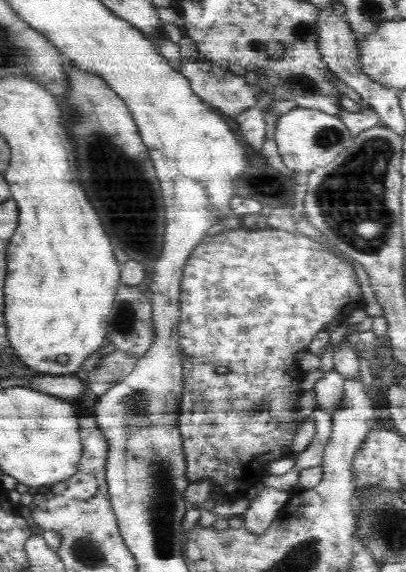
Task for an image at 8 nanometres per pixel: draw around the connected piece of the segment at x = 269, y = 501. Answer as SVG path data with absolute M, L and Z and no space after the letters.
M268 488L259 500L251 502L249 511L244 514L243 529L253 538L263 538L273 523L276 513L284 508L290 497L290 493Z

